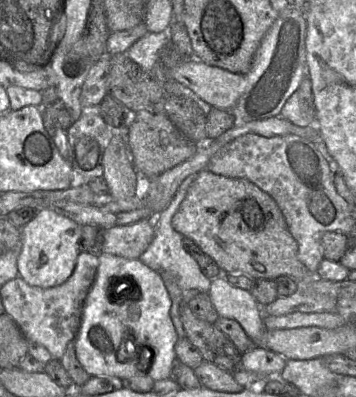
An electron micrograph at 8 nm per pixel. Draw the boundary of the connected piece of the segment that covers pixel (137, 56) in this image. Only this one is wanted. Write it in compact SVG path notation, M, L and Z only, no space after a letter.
M170 29L148 33L136 41L124 54L142 70L151 71L159 59L161 50L170 41Z

